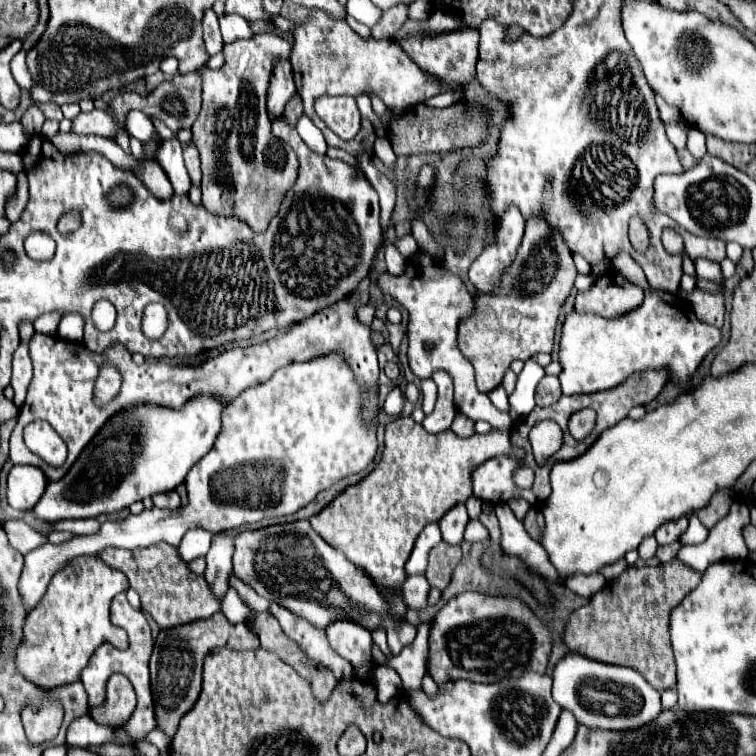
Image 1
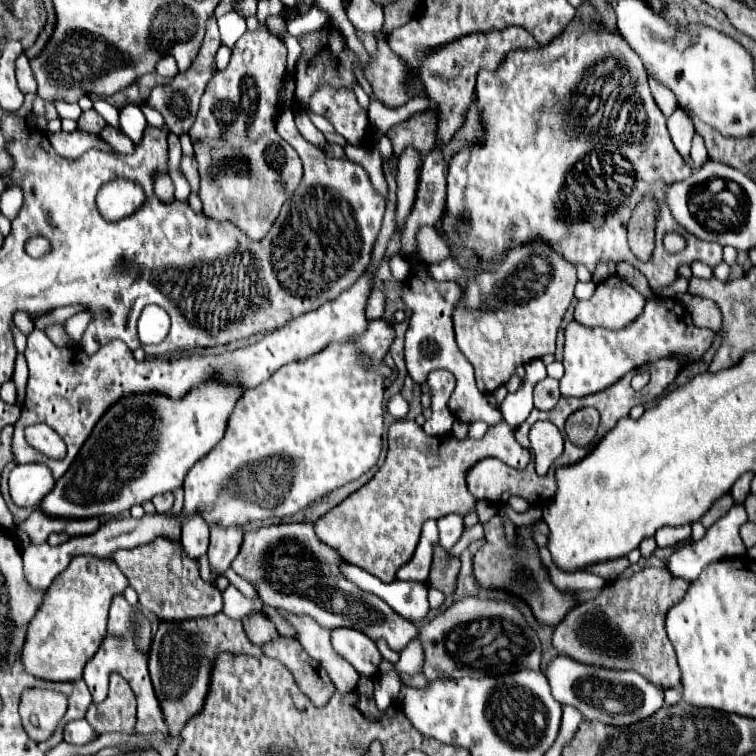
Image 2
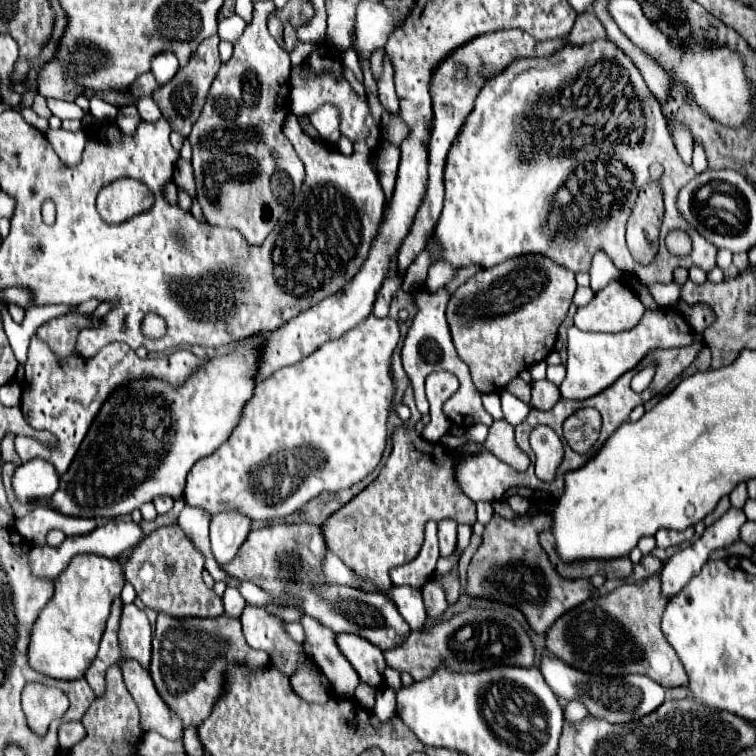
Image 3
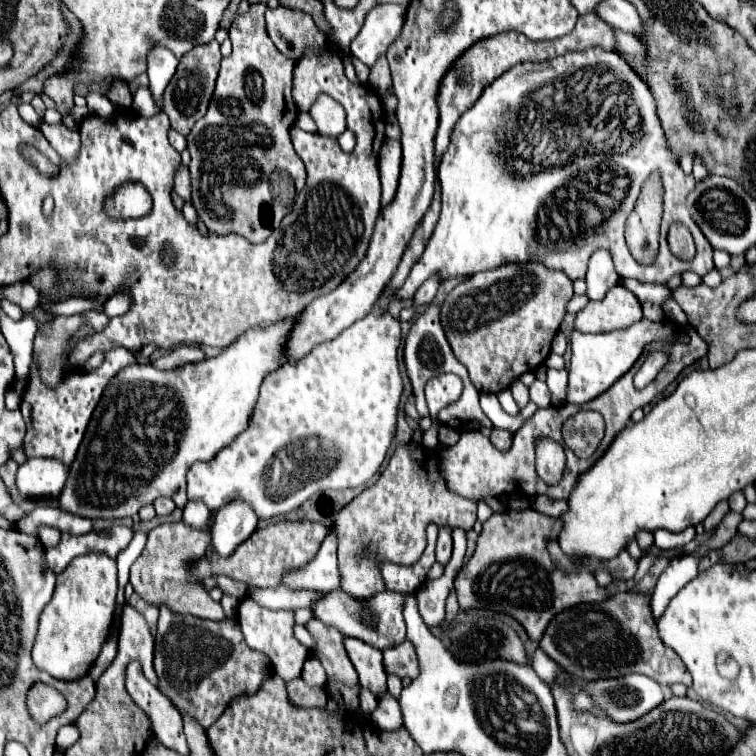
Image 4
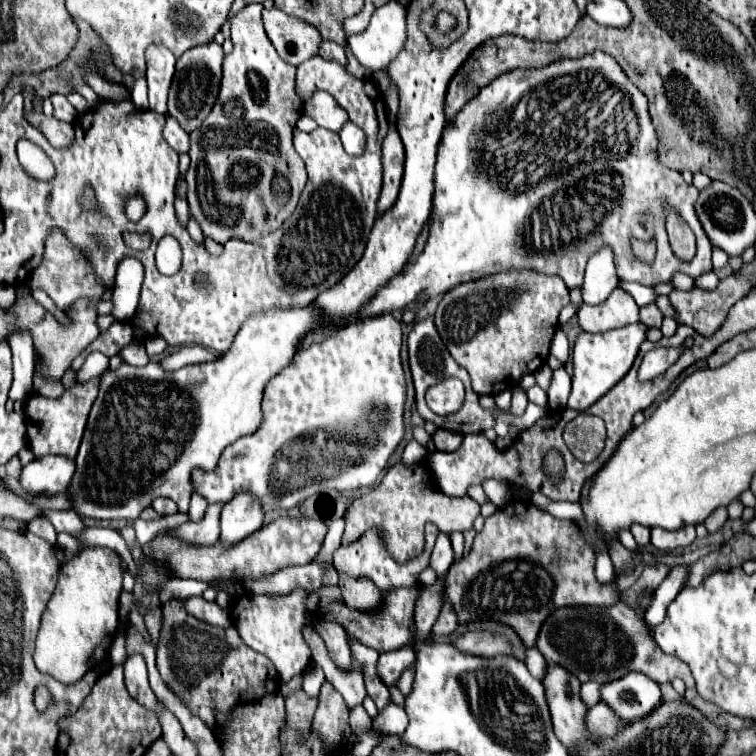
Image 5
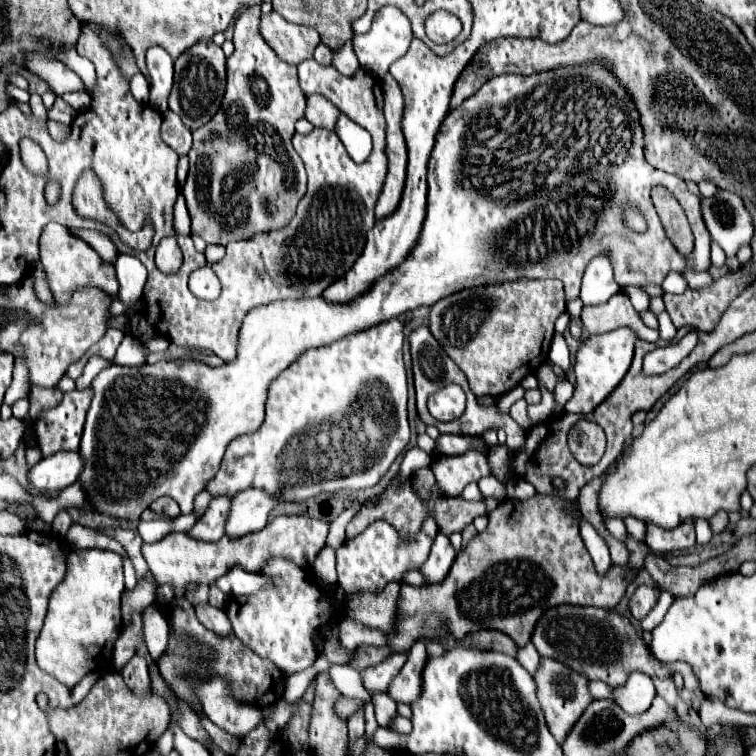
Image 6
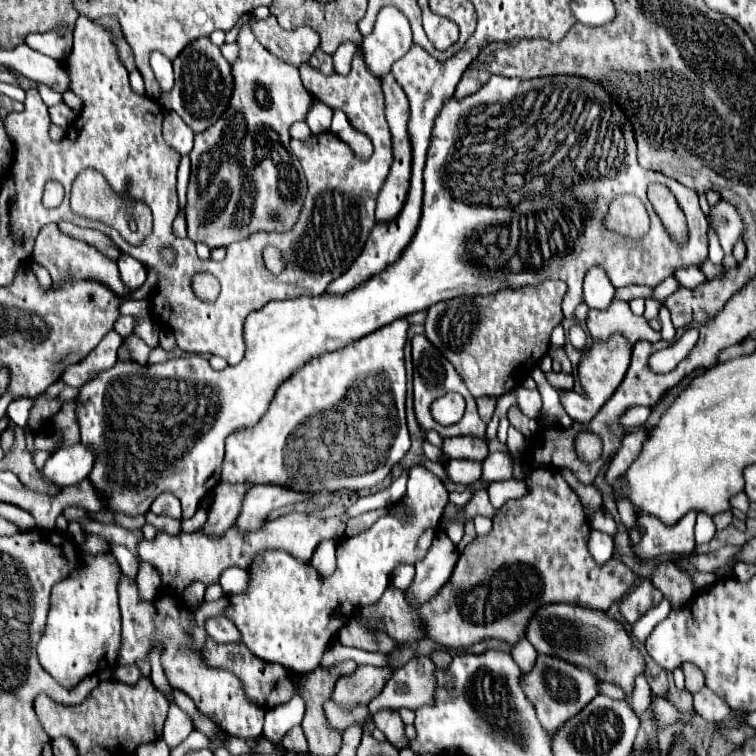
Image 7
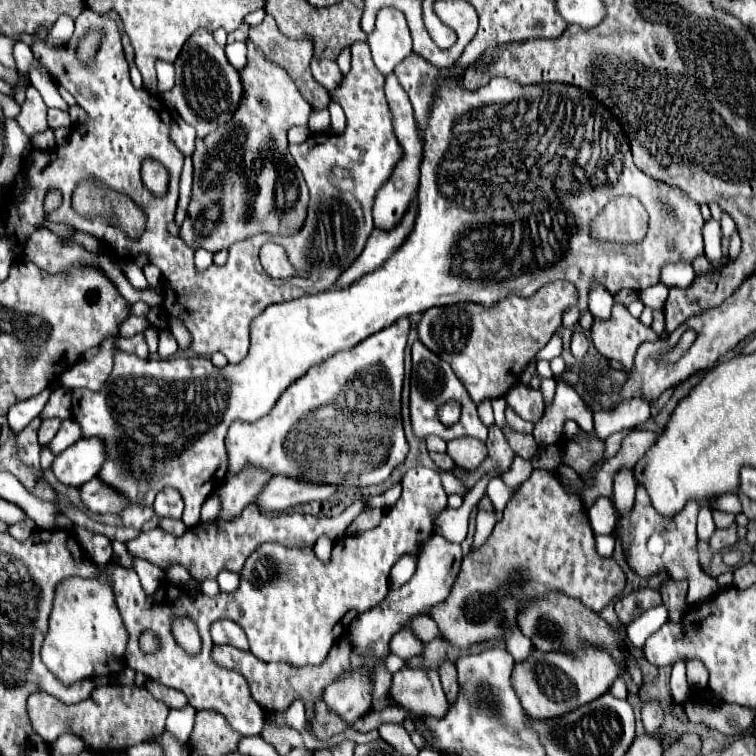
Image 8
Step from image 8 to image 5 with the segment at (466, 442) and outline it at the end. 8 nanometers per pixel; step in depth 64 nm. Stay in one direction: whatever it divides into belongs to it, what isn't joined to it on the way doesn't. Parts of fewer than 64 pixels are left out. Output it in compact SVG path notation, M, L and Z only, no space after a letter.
M438 428L438 430L434 432L432 438L434 438L434 444L436 444L438 450L452 452L452 450L456 450L456 446L460 446L460 438L462 438L462 434L456 434L456 432Z

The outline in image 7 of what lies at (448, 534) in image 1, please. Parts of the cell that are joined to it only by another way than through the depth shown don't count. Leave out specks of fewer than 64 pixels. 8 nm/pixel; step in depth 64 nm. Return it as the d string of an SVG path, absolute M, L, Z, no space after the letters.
M438 532L426 558L416 564L416 578L408 592L418 600L426 602L432 598L444 582L448 582L458 558L458 548L450 542L444 532Z

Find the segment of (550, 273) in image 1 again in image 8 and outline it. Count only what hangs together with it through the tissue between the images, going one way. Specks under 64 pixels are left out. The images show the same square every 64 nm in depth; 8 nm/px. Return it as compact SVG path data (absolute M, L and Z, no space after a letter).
M556 280L544 284L540 290L536 290L532 296L506 296L494 306L482 306L472 302L460 302L460 304L448 304L430 308L424 312L422 320L418 322L418 338L440 358L450 362L452 370L460 378L460 382L466 386L472 400L478 404L480 400L490 398L502 398L508 394L516 382L520 382L522 372L526 366L536 358L536 354L548 344L550 336L560 328L564 310L576 302L576 288L566 280Z

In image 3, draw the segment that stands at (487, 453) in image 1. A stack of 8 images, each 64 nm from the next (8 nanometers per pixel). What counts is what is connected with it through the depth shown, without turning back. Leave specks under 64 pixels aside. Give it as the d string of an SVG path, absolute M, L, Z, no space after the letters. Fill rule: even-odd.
M498 420L490 426L488 438L484 444L464 444L458 452L460 454L476 454L488 450L494 456L498 456L502 462L510 464L512 468L516 468L518 472L524 472L530 466L530 458L526 452L522 452L514 440L514 426L510 426L504 420ZM400 426L392 432L392 452L382 466L378 478L368 484L358 496L354 496L348 504L336 510L330 518L324 520L322 534L326 546L354 572L374 580L380 588L392 586L390 570L394 566L406 564L416 558L422 542L424 542L424 524L428 520L440 522L442 518L454 518L460 524L474 524L476 522L476 504L462 492L456 480L456 466L458 466L458 452L444 448L438 442L424 440L414 426Z

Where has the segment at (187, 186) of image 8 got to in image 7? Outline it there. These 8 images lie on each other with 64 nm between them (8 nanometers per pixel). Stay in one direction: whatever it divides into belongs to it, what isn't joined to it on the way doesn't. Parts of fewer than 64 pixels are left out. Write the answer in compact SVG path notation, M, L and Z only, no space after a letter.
M182 156L180 168L178 168L178 198L180 206L186 204L186 186L188 186L191 173L191 162L189 156Z

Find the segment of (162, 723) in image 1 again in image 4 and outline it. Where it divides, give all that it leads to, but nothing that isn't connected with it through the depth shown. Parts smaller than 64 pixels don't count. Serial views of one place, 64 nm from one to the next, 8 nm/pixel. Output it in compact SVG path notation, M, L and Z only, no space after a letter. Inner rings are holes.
M160 606L158 632L154 646L154 670L158 676L158 690L170 698L170 702L204 728L208 728L228 706L228 702L244 692L254 692L260 682L272 676L270 658L262 652L248 648L242 630L236 620L224 622L202 620L196 616L182 616ZM210 634L208 646L202 652L202 636Z

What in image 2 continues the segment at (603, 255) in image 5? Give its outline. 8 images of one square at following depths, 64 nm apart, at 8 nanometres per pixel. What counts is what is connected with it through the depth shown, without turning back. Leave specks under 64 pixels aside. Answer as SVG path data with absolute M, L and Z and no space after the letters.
M600 262L600 264L596 266L596 272L592 274L592 280L598 284L598 282L602 282L604 278L612 276L614 272L616 272L616 266L614 266L614 262Z

